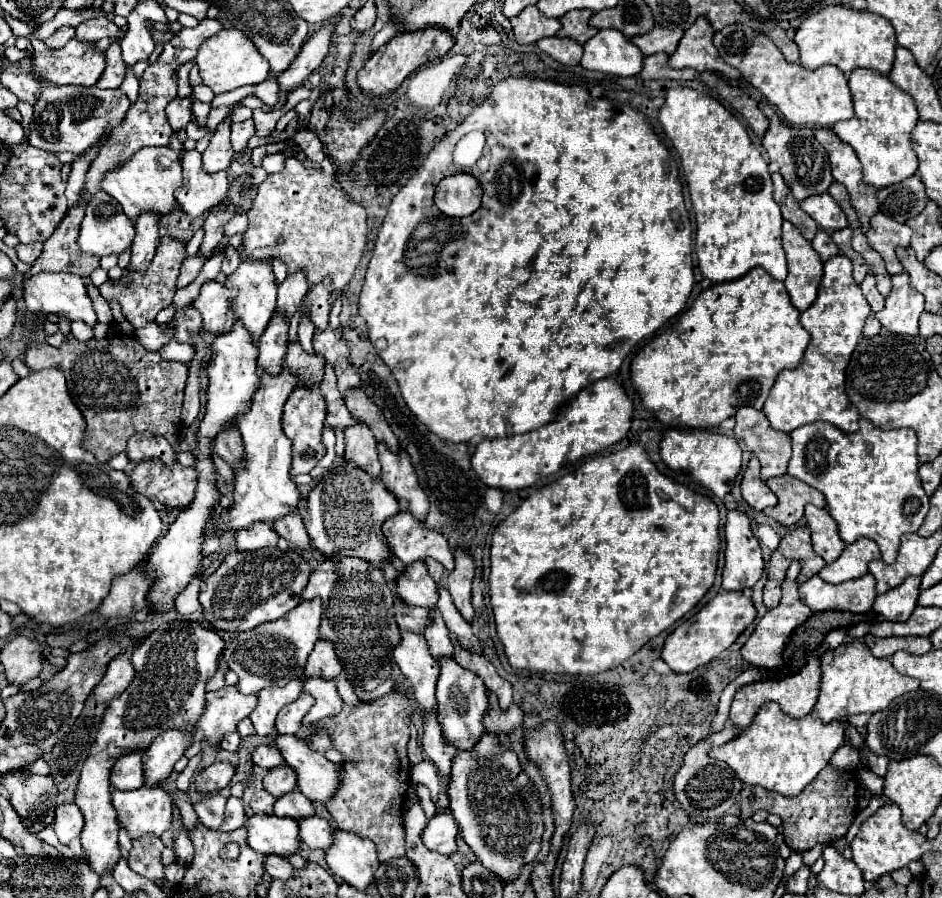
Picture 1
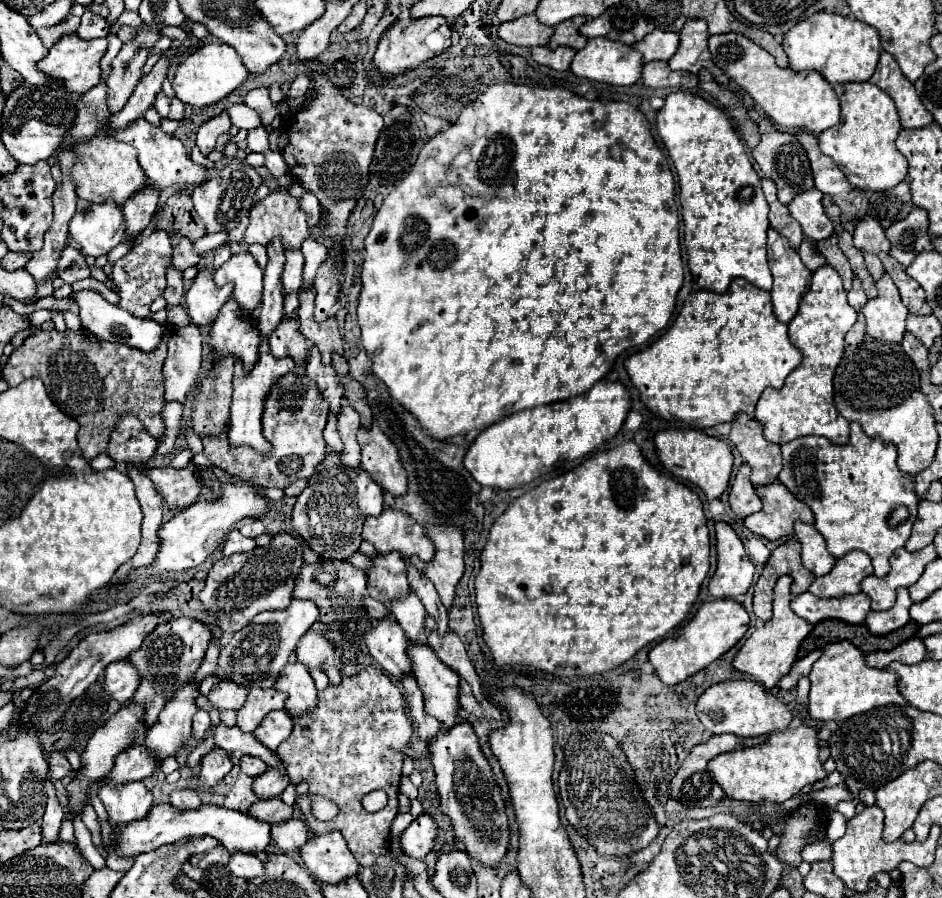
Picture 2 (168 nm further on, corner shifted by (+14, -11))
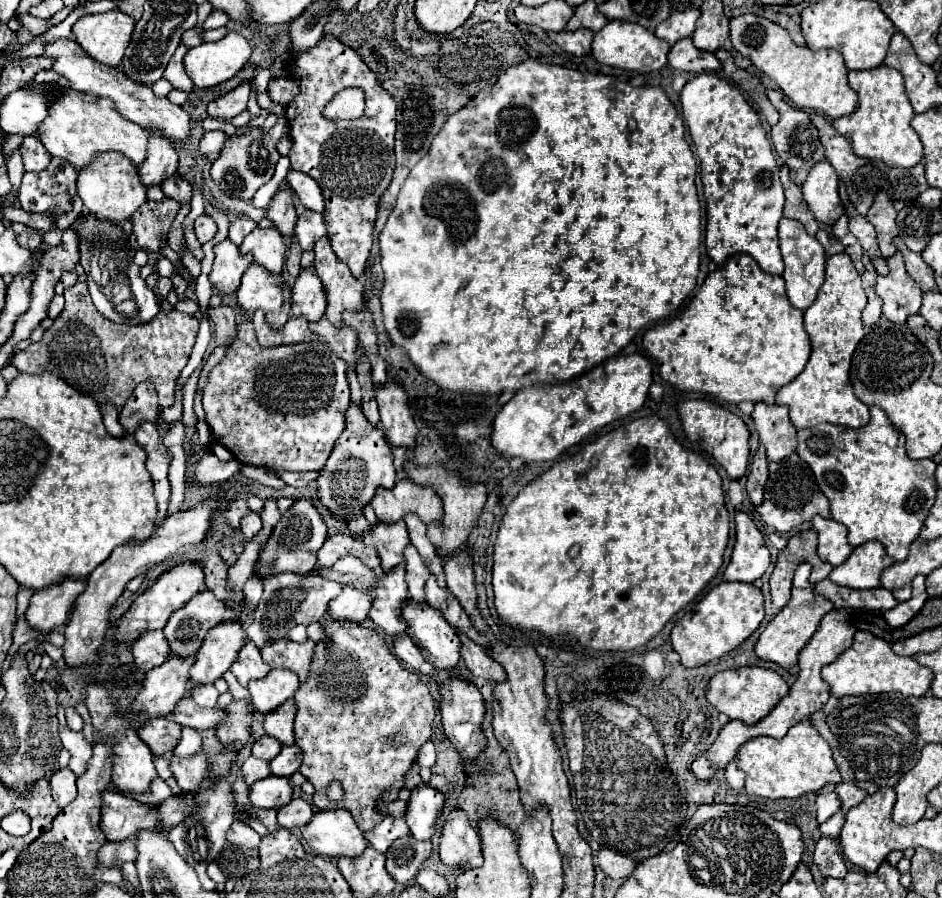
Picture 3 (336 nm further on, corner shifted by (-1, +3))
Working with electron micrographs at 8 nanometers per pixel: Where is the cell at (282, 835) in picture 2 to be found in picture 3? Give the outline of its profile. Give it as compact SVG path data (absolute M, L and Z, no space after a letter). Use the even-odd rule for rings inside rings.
M293 798L287 806L277 810L277 822L281 828L301 828L313 816L313 806L303 798Z

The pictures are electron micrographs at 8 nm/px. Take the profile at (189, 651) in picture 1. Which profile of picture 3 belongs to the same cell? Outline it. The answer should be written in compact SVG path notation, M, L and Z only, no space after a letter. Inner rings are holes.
M201 590L185 606L181 606L177 612L173 612L167 626L163 628L163 632L165 632L165 636L167 636L169 644L171 644L171 654L195 656L199 646L203 644L203 638L205 638L207 630L217 626L223 620L225 620L225 604L223 604L223 600L219 600L211 590Z

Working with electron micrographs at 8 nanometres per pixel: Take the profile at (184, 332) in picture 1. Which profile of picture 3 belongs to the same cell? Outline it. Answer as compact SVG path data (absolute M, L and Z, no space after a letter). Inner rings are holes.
M173 174L173 176L169 178L169 182L161 186L161 190L163 190L165 196L177 200L179 204L191 200L191 184L185 180L183 174Z

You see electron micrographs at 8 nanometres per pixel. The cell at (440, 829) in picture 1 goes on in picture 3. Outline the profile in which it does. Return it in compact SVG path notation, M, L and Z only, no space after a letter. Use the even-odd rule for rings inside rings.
M421 782L411 790L411 798L407 800L405 824L417 840L431 840L437 818L443 810L443 802L443 794L431 788L427 782Z

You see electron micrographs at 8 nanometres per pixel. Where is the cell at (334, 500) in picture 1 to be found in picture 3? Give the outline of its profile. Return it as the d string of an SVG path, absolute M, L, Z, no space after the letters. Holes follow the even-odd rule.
M349 404L345 414L345 430L339 436L325 468L319 472L319 500L327 510L347 520L349 514L361 514L363 506L371 502L379 486L391 488L395 484L393 452L387 446L383 430L371 426L359 404Z

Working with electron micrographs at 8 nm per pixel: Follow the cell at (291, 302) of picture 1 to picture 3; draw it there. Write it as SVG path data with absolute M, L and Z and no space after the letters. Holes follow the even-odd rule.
M303 210L297 218L295 224L295 236L299 238L299 244L303 250L311 250L313 244L325 236L325 222L323 222L323 214L313 212L313 210Z

